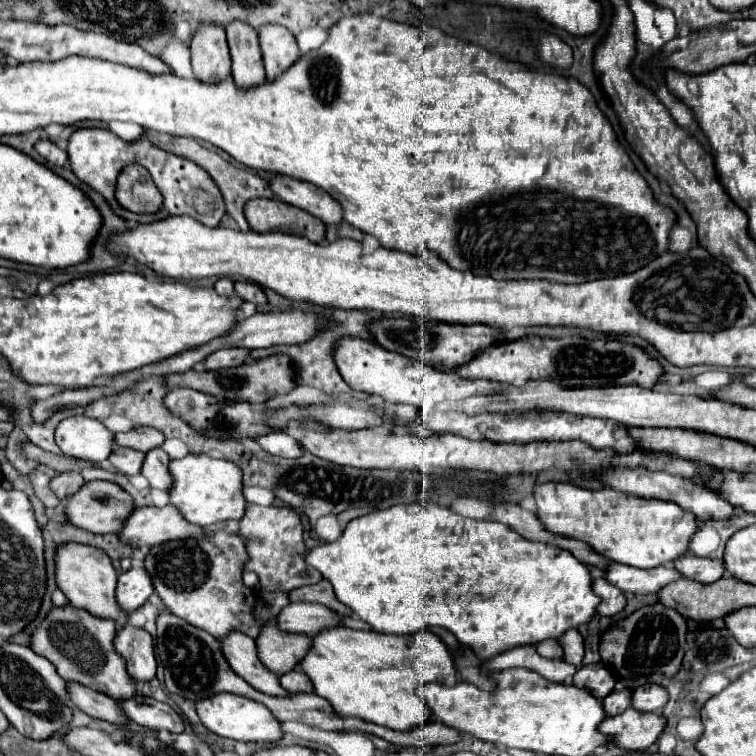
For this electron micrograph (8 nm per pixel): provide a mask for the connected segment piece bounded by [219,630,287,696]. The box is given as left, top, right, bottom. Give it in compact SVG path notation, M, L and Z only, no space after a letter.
M229 632L227 638L221 638L221 648L227 664L235 674L245 678L255 690L271 696L287 696L287 690L281 688L279 676L271 674L257 658L255 640L243 632Z

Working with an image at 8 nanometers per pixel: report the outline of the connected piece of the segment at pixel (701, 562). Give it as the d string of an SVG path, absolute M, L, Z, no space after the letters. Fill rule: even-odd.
M681 556L675 560L675 570L683 576L683 578L691 578L695 582L715 582L719 578L723 578L727 572L723 570L723 562L721 560L713 560L713 558L697 558L697 556Z

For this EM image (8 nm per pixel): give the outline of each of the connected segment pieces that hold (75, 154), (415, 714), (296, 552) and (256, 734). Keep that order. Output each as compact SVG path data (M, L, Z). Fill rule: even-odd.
M79 128L69 138L67 154L69 154L71 170L75 172L75 176L81 182L85 182L87 186L91 186L93 190L97 190L109 202L113 212L131 224L133 222L151 222L151 220L159 220L159 218L167 218L167 216L175 216L175 214L187 214L205 226L217 226L225 214L223 196L219 194L219 188L211 182L211 178L205 170L201 170L187 158L175 156L171 152L165 152L165 150L153 146L147 138L139 138L135 142L125 142L107 128ZM131 163L143 164L149 170L149 174L153 176L153 182L157 184L157 188L161 190L163 206L159 212L133 214L129 210L123 210L115 202L115 196L113 196L115 178L127 164ZM195 180L197 180L197 186L195 186Z
M347 626L323 628L313 636L311 648L299 662L299 668L309 676L315 686L315 692L333 706L333 714L341 718L363 718L367 722L375 722L379 726L387 726L401 732L421 726L429 720L429 706L417 694L417 688L421 684L441 682L445 686L453 686L457 682L455 658L451 656L449 648L441 642L441 638L429 630L421 630L411 636L389 636L371 630L353 630Z
M247 504L245 516L239 520L239 536L245 540L249 560L243 564L243 570L255 572L261 580L261 588L267 590L283 590L291 592L293 588L305 584L317 584L321 574L307 566L303 560L303 552L307 550L303 544L303 526L299 514L287 506L259 506Z
M219 692L205 700L199 700L195 704L195 710L201 718L201 724L217 736L225 736L241 742L273 742L281 738L281 728L279 728L279 722L273 718L273 714L263 704L249 700L245 696Z

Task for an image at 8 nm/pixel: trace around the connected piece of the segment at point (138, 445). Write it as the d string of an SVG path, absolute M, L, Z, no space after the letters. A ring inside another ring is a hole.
M137 426L129 432L117 432L115 434L115 444L127 446L133 450L141 450L141 452L157 448L157 446L161 446L161 442L163 442L163 434L159 430L147 428L147 426Z

